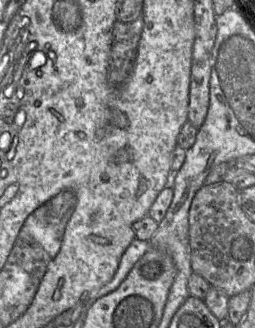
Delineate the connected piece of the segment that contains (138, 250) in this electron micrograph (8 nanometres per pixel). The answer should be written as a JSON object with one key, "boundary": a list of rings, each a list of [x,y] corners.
{"boundary":[[[135,238],[121,257],[118,269],[110,282],[101,287],[96,293],[93,293],[86,302],[86,309],[100,297],[116,290],[126,278],[135,263],[149,250],[149,241],[143,241]]]}

